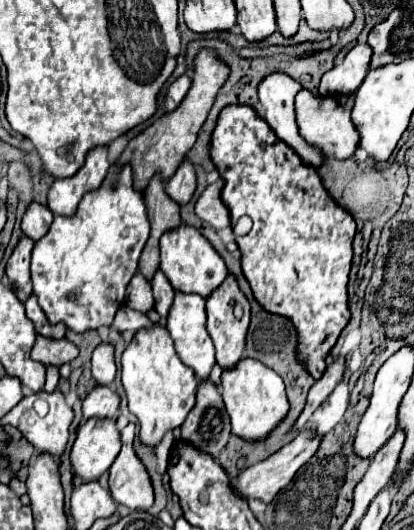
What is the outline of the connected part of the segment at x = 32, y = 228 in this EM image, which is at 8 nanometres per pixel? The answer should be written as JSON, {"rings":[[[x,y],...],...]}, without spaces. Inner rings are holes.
{"rings":[[[34,202],[34,204],[26,210],[26,214],[24,214],[24,218],[22,218],[22,232],[24,232],[24,236],[28,236],[30,240],[38,242],[38,240],[50,230],[52,220],[54,220],[54,214],[48,210],[48,206]]]}

